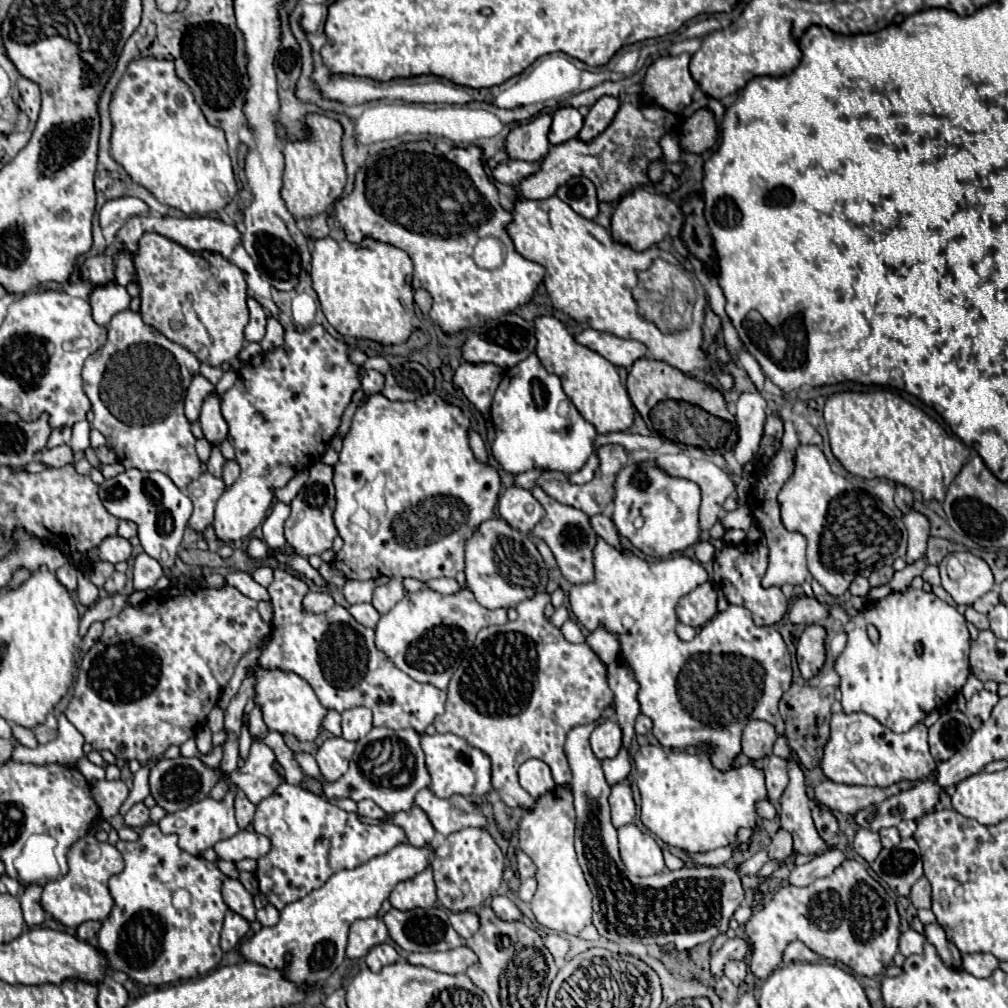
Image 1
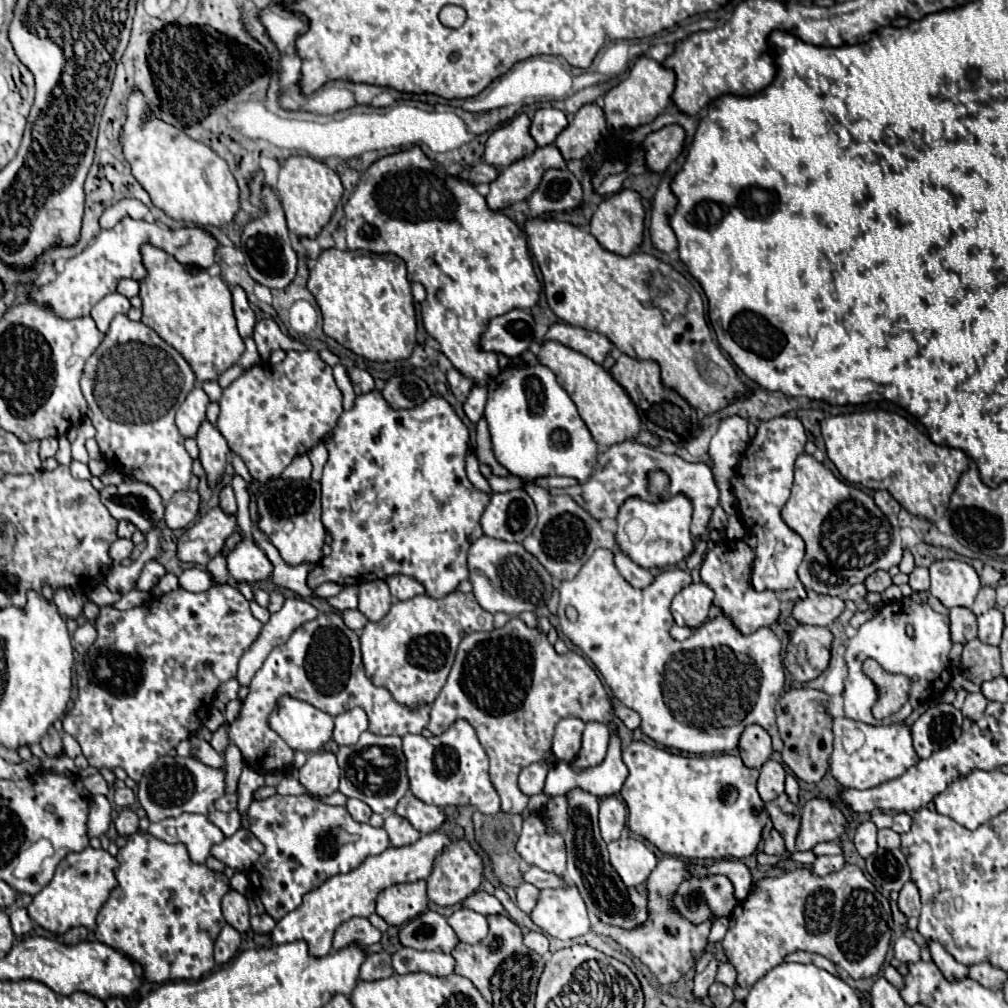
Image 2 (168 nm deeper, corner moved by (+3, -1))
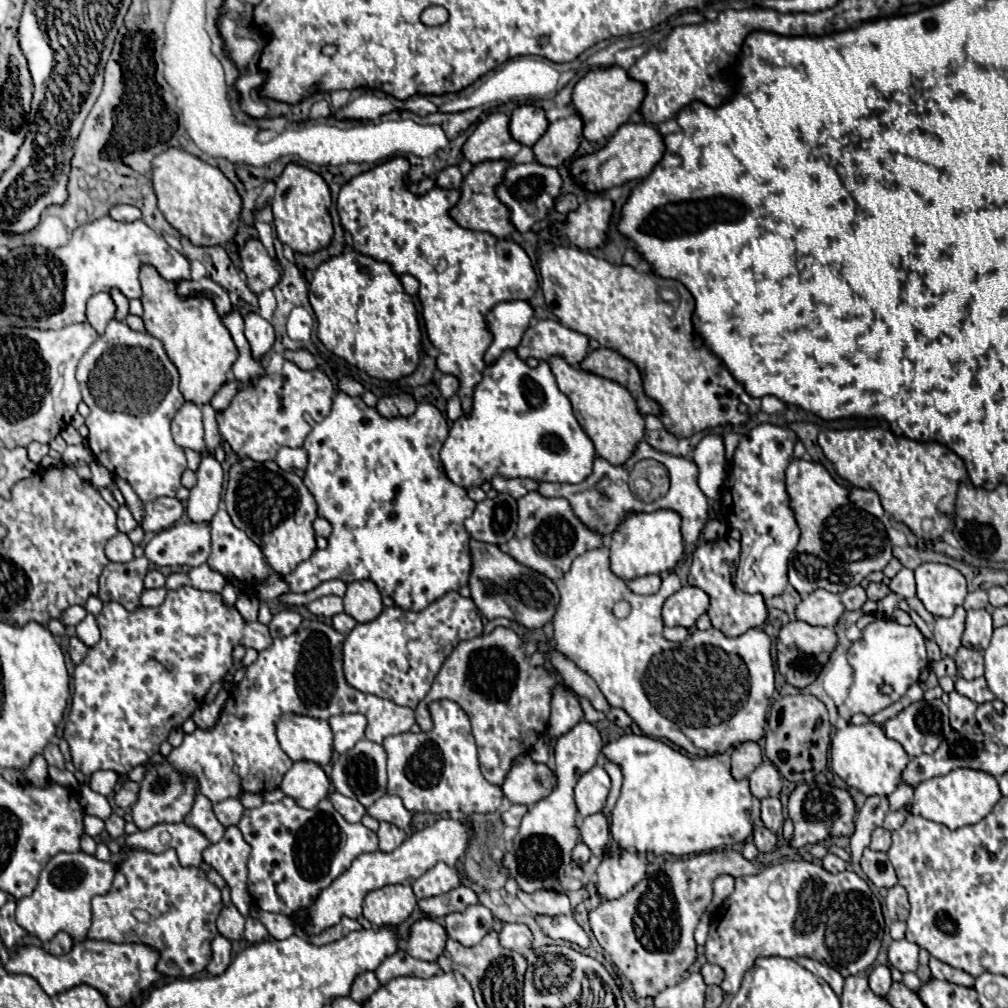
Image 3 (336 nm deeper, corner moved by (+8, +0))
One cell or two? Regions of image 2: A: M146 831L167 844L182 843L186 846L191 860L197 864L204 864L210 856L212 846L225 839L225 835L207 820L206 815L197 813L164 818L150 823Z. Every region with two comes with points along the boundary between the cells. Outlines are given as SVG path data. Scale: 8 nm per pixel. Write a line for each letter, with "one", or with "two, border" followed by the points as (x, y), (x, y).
A: one

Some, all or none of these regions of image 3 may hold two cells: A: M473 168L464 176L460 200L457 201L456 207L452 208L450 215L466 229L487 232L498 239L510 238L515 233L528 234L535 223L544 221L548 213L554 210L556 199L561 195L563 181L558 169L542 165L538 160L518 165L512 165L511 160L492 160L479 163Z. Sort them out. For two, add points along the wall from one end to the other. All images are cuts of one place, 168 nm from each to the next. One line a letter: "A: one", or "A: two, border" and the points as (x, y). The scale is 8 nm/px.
A: two, border (512, 166), (504, 173), (495, 193), (509, 210), (509, 219), (516, 232)

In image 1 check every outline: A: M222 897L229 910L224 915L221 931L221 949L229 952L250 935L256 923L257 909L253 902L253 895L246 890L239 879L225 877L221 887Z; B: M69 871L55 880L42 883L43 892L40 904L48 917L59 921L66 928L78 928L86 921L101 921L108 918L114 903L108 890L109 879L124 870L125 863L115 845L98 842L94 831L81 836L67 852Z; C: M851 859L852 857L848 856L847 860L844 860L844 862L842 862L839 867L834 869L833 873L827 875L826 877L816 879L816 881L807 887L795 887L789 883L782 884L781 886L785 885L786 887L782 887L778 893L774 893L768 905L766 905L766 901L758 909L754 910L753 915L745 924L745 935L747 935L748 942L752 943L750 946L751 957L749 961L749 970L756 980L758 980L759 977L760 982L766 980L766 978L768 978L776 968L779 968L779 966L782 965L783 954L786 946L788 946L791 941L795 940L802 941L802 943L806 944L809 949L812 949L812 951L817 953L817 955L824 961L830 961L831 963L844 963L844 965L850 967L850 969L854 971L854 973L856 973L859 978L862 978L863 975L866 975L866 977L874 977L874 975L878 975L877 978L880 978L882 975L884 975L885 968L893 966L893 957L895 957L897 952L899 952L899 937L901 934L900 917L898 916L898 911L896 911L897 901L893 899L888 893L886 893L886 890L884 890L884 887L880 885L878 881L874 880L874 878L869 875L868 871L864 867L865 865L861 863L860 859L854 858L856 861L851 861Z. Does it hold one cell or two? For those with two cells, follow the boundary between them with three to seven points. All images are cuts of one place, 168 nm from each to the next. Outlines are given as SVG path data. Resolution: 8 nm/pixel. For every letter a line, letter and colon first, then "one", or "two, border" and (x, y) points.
A: two, border (229, 910), (241, 914), (252, 925)
B: one
C: one

